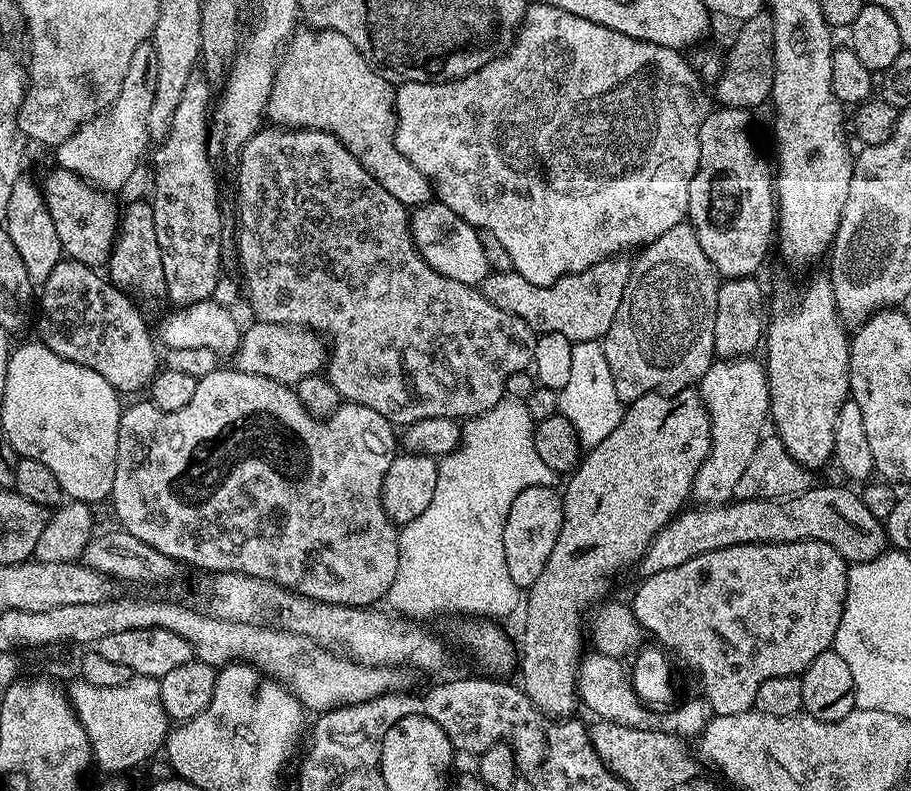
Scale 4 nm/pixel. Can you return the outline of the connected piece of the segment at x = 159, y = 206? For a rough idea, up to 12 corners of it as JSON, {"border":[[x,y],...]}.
{"border":[[193,74],[156,152],[150,196],[166,296],[220,284],[214,93]]}

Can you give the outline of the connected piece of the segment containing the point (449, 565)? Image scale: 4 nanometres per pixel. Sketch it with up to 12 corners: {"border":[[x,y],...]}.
{"border":[[532,415],[463,421],[386,597],[412,618],[521,607],[506,514],[556,488]]}

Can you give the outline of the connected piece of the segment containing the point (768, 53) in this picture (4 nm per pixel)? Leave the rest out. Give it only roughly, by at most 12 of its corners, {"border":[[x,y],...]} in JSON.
{"border":[[774,22],[739,25],[714,81],[719,103],[753,110],[774,86]]}

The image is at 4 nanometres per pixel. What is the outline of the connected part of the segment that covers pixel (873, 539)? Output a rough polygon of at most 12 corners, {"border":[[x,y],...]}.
{"border":[[860,492],[689,507],[658,530],[639,575],[710,550],[817,540],[849,565],[886,551]]}

